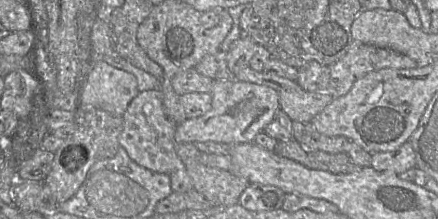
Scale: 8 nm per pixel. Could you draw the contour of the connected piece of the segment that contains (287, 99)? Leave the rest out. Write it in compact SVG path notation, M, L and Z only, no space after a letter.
M249 66L239 70L233 78L274 89L279 96L280 109L292 121L311 122L334 100L329 92L309 92L301 88L296 81L280 77L275 73L255 71Z

